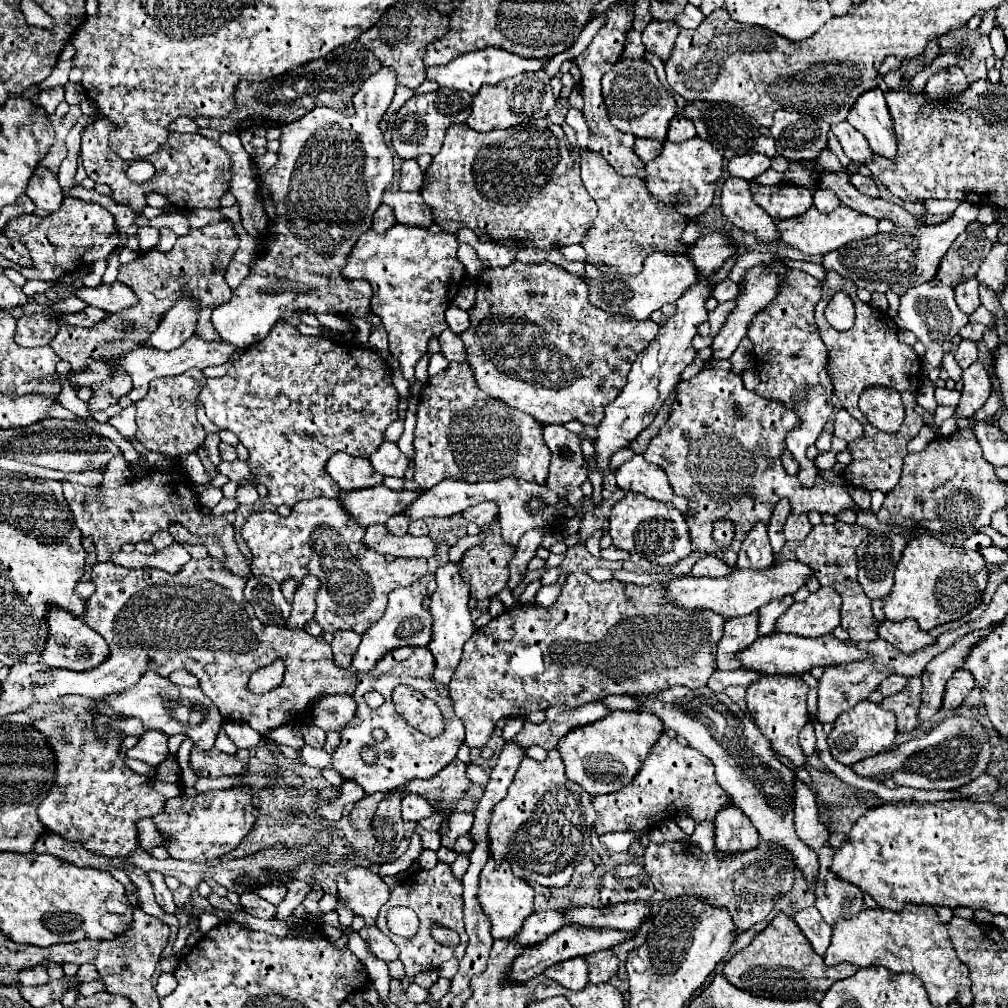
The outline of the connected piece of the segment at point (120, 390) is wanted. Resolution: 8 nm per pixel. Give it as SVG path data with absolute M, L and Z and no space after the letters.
M114 372L110 380L104 380L102 384L94 384L92 388L92 400L88 402L88 408L94 412L102 412L112 404L118 404L122 396L128 396L132 388L130 376L126 372Z

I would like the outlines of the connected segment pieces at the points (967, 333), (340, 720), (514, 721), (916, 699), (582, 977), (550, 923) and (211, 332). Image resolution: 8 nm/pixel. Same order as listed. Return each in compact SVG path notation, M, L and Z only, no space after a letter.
M966 324L964 328L960 328L960 338L970 338L970 340L974 340L974 342L978 342L978 340L982 340L982 334L984 334L984 326L982 324Z
M342 694L324 696L312 710L314 724L320 726L324 732L330 732L330 730L340 732L354 716L356 706L358 704L352 700L352 696L342 696Z
M515 717L509 719L503 727L503 738L505 741L512 740L523 728L524 719L522 717Z
M912 676L908 678L910 684L906 684L906 688L890 698L884 698L880 702L880 706L884 710L890 710L896 714L896 722L898 722L898 732L912 732L920 718L918 718L918 708L920 708L920 692L922 692L922 682L920 676Z
M572 958L554 964L544 972L544 976L556 980L560 986L570 990L584 990L588 984L588 970L584 958Z
M546 910L546 912L534 912L522 926L522 932L518 936L518 942L522 946L536 944L544 940L550 932L558 930L562 924L562 912L560 910Z
M202 308L199 312L199 319L196 327L196 334L206 341L219 342L220 337L217 331L213 328L210 318L214 308Z

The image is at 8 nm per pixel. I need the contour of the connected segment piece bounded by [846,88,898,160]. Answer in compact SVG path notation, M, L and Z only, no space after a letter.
M880 88L864 92L852 106L846 120L866 136L874 154L894 160L898 150L894 122Z

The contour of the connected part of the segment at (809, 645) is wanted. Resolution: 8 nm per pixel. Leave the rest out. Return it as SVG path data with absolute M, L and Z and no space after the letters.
M770 634L764 638L758 638L750 648L746 648L742 652L740 662L742 668L748 670L756 670L760 674L802 674L812 670L814 666L838 666L838 664L846 664L846 662L858 662L858 660L866 660L870 658L870 652L864 652L862 648L856 648L854 642L846 640L838 640L832 634L830 636L818 636L818 638L800 638L794 634Z

